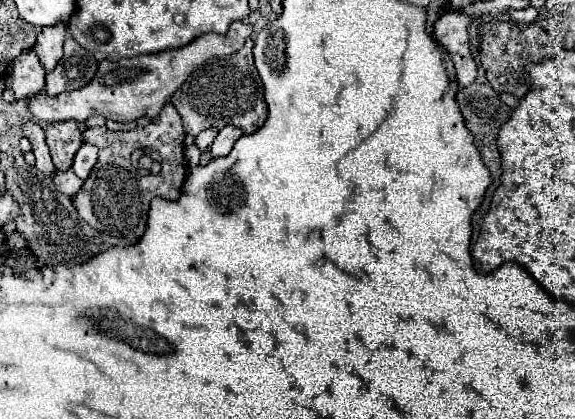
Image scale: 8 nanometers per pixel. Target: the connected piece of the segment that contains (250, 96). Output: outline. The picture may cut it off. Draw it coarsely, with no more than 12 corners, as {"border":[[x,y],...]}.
{"border":[[248,38],[190,72],[170,102],[188,134],[266,122]]}

